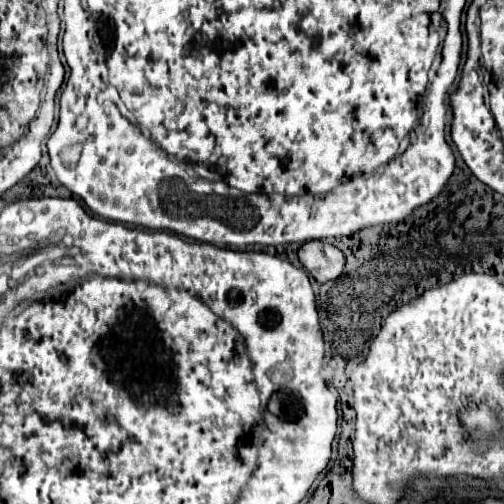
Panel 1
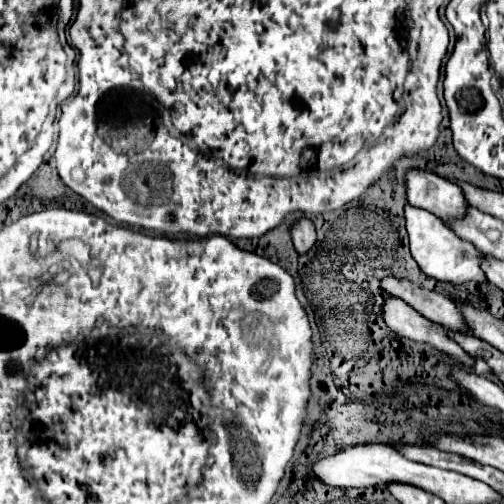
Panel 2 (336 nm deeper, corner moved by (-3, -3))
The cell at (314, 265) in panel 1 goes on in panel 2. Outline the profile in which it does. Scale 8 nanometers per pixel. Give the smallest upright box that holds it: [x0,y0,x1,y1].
[292,219,316,255]

